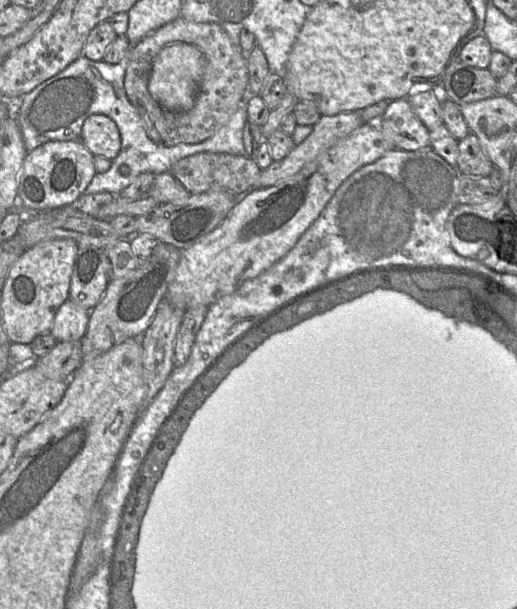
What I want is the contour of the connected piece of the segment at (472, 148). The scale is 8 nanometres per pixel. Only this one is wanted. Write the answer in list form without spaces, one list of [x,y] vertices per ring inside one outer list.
[[[469,133],[458,141],[457,169],[474,176],[488,176],[493,164],[483,151],[477,136]]]

